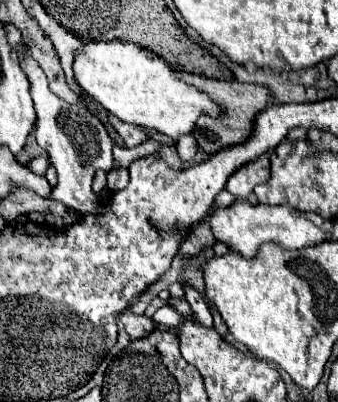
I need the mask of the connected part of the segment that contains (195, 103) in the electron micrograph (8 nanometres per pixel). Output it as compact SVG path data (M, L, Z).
M93 41L75 55L73 71L79 87L95 101L99 101L103 109L111 111L125 123L155 129L171 137L175 143L181 135L193 131L201 115L221 115L219 103L215 103L197 87L185 83L183 79L177 79L177 71L167 61L137 43Z

